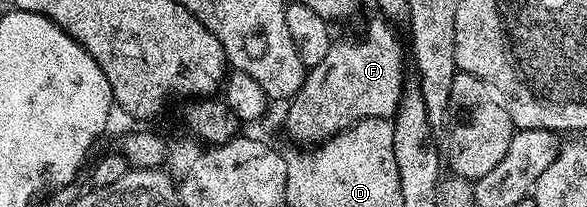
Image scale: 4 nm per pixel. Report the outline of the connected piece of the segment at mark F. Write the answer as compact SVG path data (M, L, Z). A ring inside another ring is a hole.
M377 18L367 25L362 39L342 39L339 43L338 40L331 42L324 61L307 70L302 88L293 99L289 100L287 107L290 108L286 111L286 131L296 142L306 143L302 145L321 145L364 119L390 119L401 105L404 90L402 70L408 67L404 43L403 40L402 43L398 40L397 33L390 28L393 26L385 18Z

